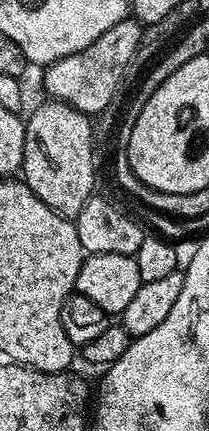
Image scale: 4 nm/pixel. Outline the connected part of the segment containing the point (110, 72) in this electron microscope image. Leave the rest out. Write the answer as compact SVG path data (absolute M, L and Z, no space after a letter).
M126 16L119 24L107 28L107 32L103 32L103 36L99 36L99 40L95 40L95 44L83 48L83 52L75 52L71 56L63 56L58 62L51 63L44 71L45 90L49 93L46 95L50 99L74 106L76 110L82 110L90 116L96 116L101 110L114 105L115 99L113 97L117 94L117 85L120 84L121 77L125 74L125 69L131 66L134 61L134 54L140 46L142 29L142 23Z

